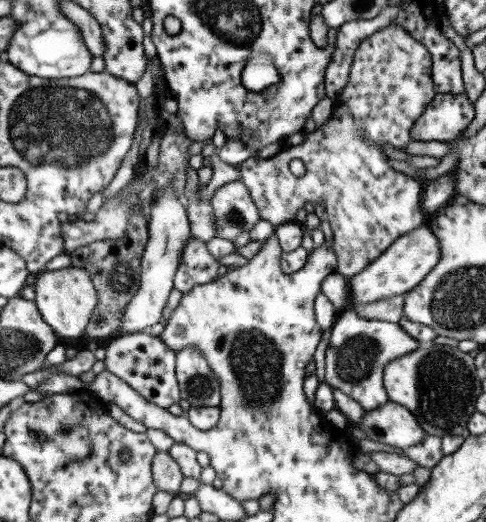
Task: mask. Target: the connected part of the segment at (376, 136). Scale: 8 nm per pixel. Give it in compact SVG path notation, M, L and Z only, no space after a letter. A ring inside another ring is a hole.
M390 23L363 39L353 55L346 85L333 99L334 107L327 122L306 133L298 145L284 146L272 157L252 157L238 165L240 181L246 186L260 219L276 226L293 222L296 211L302 209L304 203L320 201L332 232L331 247L336 257L335 273L342 275L347 281L365 269L366 265L370 265L400 234L426 224L428 217L421 208L421 192L424 188L422 182L392 169L390 158L384 154L384 150L363 146L362 141L374 145L388 143L398 150L404 149L413 141L412 126L435 94L430 75L431 58L428 51L400 25ZM292 159L302 161L305 167L302 176L295 177L289 173L288 162Z

